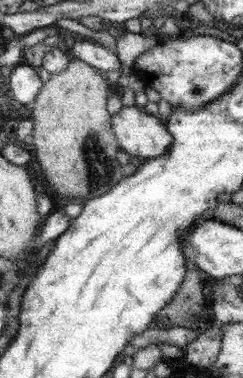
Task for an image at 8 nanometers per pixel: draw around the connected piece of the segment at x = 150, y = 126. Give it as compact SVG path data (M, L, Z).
M135 105L122 106L120 113L112 116L111 122L121 151L129 154L129 156L144 157L145 159L161 157L174 144L174 135L167 131L168 127L161 123L161 119L157 119L157 116L153 117L153 115L143 113L141 108Z

